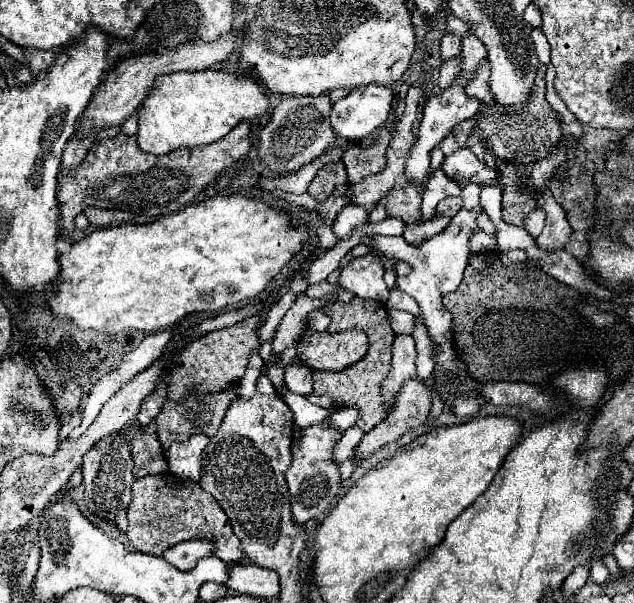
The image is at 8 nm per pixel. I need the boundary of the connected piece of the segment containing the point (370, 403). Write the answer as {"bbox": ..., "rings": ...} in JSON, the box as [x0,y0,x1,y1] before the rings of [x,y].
{"bbox":[312,296,396,432],"rings":[[[354,296],[350,302],[328,302],[320,310],[330,318],[328,332],[334,334],[344,332],[348,328],[364,330],[368,340],[370,340],[370,348],[368,348],[366,356],[360,362],[348,366],[342,372],[314,370],[312,372],[314,394],[330,396],[334,400],[334,408],[356,408],[360,412],[360,418],[356,422],[356,426],[360,430],[368,432],[376,424],[386,420],[388,414],[392,412],[392,406],[386,406],[386,402],[382,398],[382,382],[384,382],[384,378],[388,378],[388,372],[390,372],[392,342],[394,342],[394,336],[396,336],[394,330],[390,328],[390,322],[388,322],[388,310],[386,310],[386,306],[382,302],[364,300],[364,298],[358,298],[358,296]]]}

